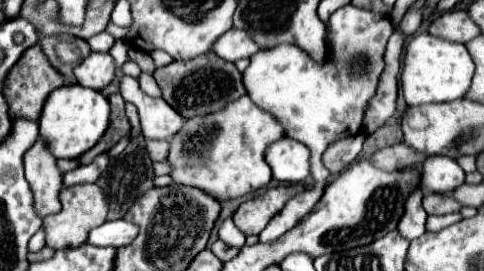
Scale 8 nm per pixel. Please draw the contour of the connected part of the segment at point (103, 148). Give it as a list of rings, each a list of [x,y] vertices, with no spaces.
[[[117,92],[117,94],[111,94],[109,96],[109,104],[111,104],[111,122],[109,122],[109,128],[105,130],[103,138],[97,142],[97,146],[93,146],[91,150],[87,150],[87,154],[79,156],[79,164],[87,164],[91,162],[97,154],[101,152],[107,152],[113,144],[117,144],[117,140],[125,134],[129,134],[131,126],[129,126],[129,120],[125,116],[125,100],[123,96]]]

